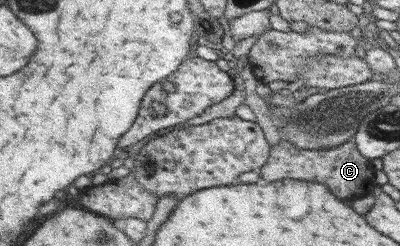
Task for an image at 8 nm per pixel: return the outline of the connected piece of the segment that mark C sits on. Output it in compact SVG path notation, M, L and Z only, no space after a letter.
M290 140L280 142L274 146L269 162L260 169L261 175L268 180L320 180L322 184L330 184L328 188L338 198L362 198L368 194L374 194L377 187L376 170L370 159L366 158L357 147L354 140L331 148L298 148L298 144L290 143Z

